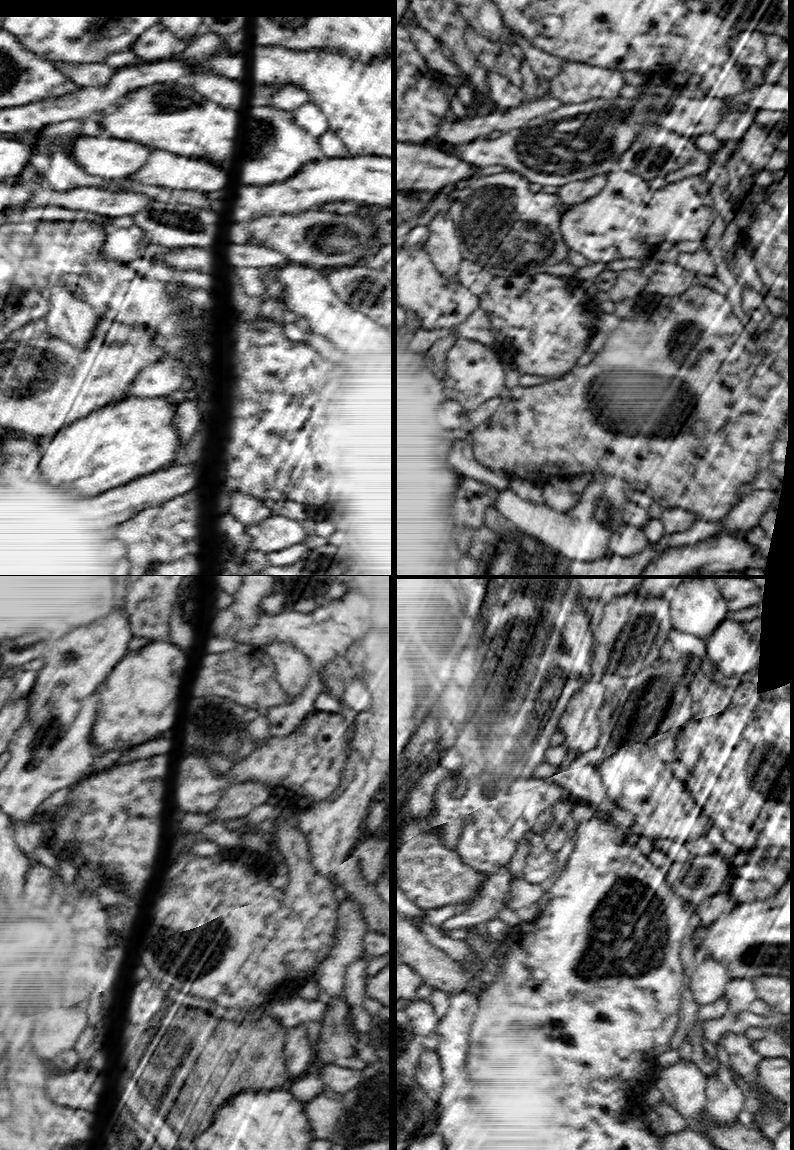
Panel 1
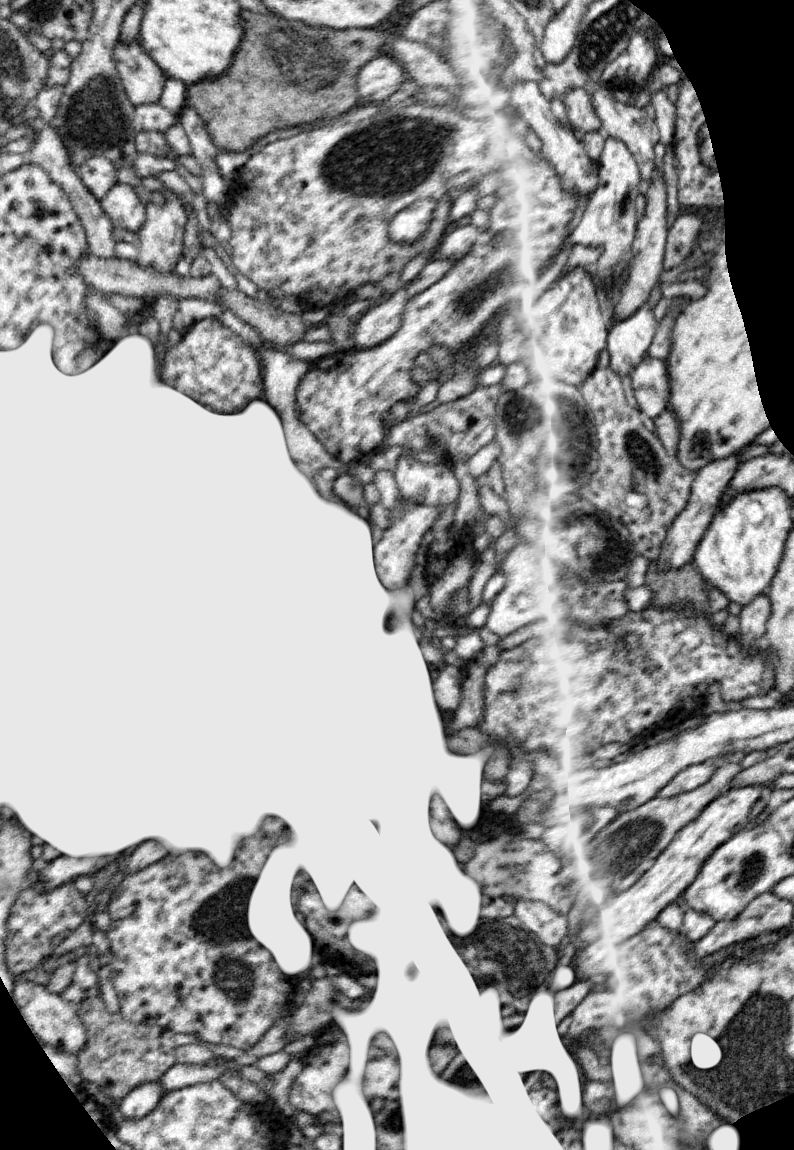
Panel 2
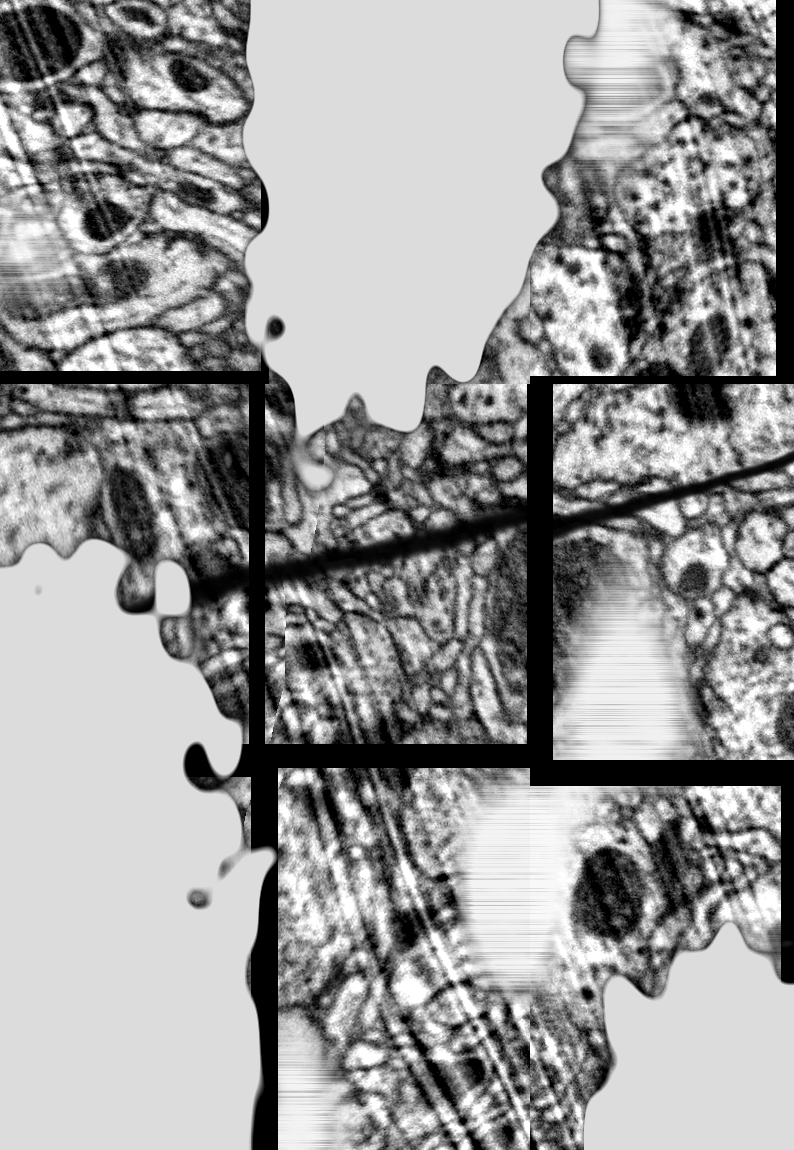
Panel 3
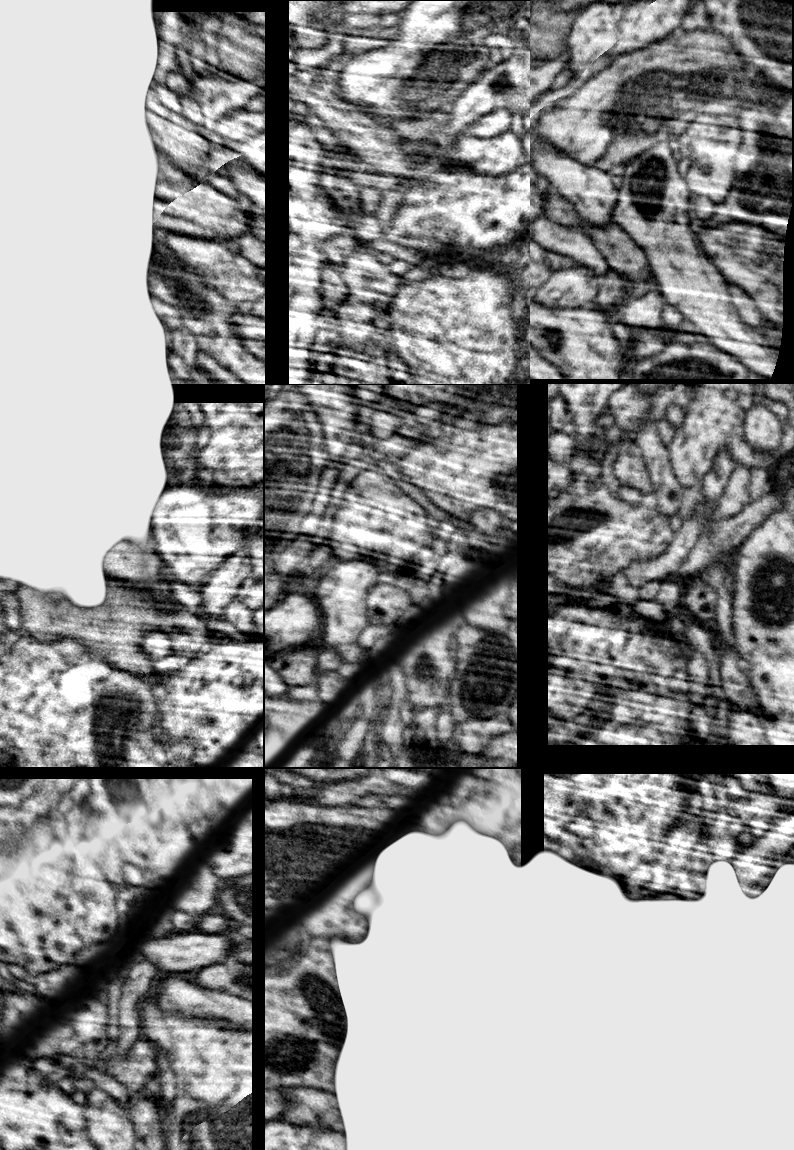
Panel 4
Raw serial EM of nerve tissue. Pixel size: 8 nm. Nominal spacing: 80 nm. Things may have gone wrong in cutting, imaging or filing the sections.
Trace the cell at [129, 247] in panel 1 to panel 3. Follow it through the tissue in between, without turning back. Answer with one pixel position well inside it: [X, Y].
[103, 208]

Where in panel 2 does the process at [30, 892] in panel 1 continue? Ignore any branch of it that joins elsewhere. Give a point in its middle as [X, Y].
[582, 114]

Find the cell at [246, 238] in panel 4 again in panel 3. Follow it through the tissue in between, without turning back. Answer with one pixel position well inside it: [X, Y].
[184, 158]

